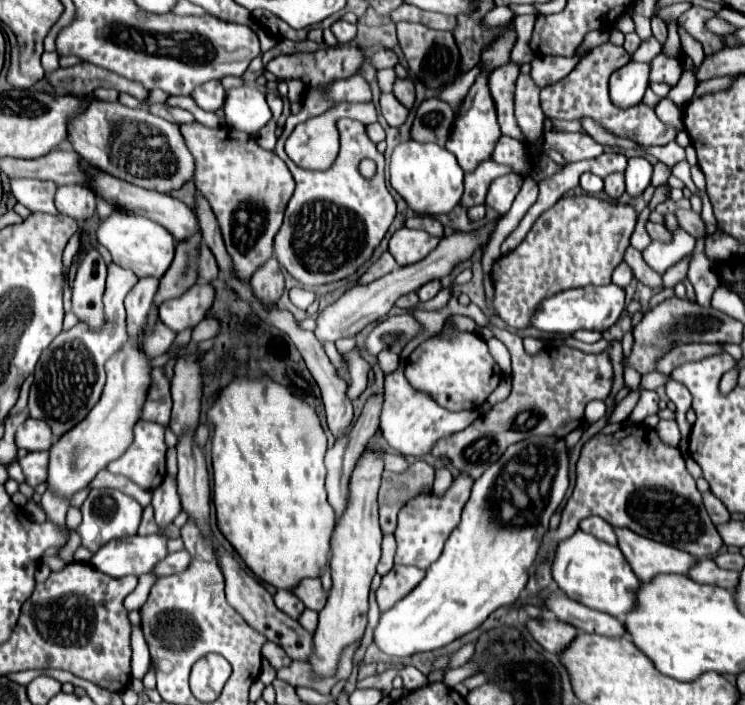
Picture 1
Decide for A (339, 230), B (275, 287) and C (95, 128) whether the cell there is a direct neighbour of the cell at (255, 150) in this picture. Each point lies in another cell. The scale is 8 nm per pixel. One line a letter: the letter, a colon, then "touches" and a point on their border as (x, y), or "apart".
A: touches (288, 200)
B: touches (259, 267)
C: touches (188, 151)

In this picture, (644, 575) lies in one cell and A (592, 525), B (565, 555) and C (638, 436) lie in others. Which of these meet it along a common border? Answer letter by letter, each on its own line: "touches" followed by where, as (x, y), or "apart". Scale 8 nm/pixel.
A: touches (615, 535)
B: touches (628, 563)
C: touches (657, 541)

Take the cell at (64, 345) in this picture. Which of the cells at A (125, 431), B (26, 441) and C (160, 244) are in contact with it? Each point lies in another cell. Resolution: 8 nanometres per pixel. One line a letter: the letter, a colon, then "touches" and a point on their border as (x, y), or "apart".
A: touches (100, 392)
B: touches (46, 423)
C: touches (126, 268)

